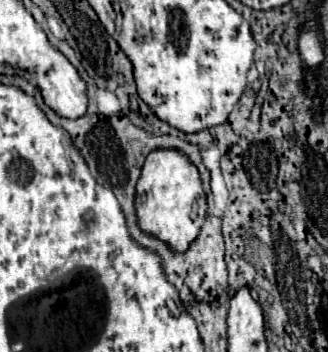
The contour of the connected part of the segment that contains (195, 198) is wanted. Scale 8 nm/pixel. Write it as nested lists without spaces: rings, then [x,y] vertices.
[[[156,148],[146,156],[136,186],[136,214],[140,228],[168,242],[176,252],[188,250],[206,220],[206,194],[198,168],[176,148]]]

